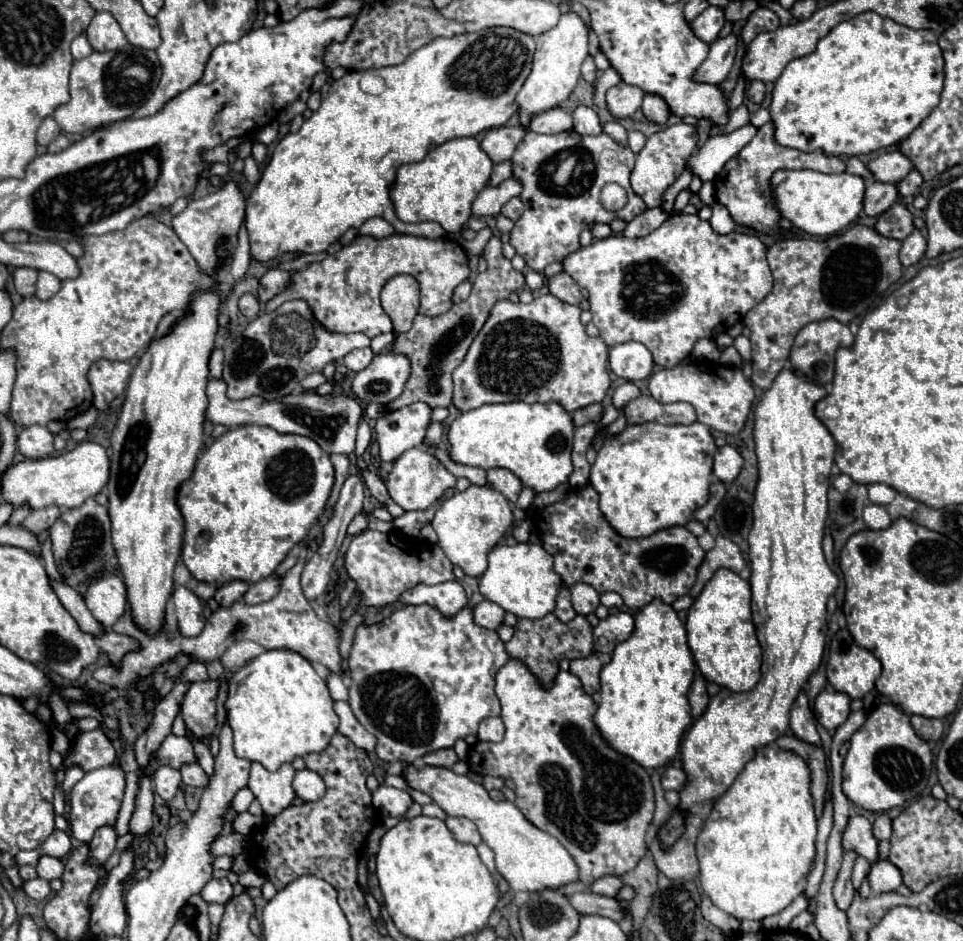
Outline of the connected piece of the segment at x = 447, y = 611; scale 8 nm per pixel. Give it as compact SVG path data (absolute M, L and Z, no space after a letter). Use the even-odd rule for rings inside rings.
M453 580L453 582L443 582L437 586L425 586L419 584L401 596L403 604L429 604L435 606L443 616L453 618L461 608L469 604L463 586Z

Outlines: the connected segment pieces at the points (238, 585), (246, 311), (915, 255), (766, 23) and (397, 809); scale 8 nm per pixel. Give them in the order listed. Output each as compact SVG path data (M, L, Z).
M233 580L233 582L227 582L227 584L223 584L223 586L219 586L217 588L217 592L215 592L215 600L217 600L217 604L219 606L231 606L233 602L239 602L243 596L245 596L245 592L249 590L249 584L247 582L243 582L243 580Z
M253 294L241 296L241 314L247 318L255 318L259 312L259 300Z
M913 230L905 240L901 248L901 264L907 268L911 264L917 264L927 250L927 240L921 236L919 230Z
M757 8L757 10L749 16L745 28L741 30L741 38L743 38L745 44L749 44L757 34L769 32L769 30L777 30L777 28L779 28L779 18L777 18L777 14L771 12L769 8Z
M381 784L373 792L373 806L381 816L403 816L411 804L413 804L411 796L393 786Z

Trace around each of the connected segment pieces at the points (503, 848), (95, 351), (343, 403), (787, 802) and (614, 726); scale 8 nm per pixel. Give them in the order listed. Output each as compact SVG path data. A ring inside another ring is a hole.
M409 766L405 770L405 780L415 790L429 794L449 816L465 816L477 824L483 842L495 852L499 874L509 882L509 892L503 894L507 902L521 890L557 890L579 880L579 868L565 846L555 836L533 826L513 802L491 800L481 784L475 784L467 776L459 776L449 768Z
M153 214L133 220L121 232L83 236L81 246L83 256L77 258L81 274L73 280L65 280L51 300L41 302L39 298L25 298L19 306L15 306L11 322L1 332L1 346L17 352L17 380L11 400L11 418L23 428L33 424L47 426L51 420L71 420L87 412L93 404L87 380L87 372L93 362L101 358L131 362L153 340L157 324L165 314L181 314L189 306L191 292L209 286L215 286L219 292L231 290L229 284L217 282L201 272L179 236Z
M211 378L207 384L207 418L213 424L223 424L227 428L241 424L269 426L281 434L299 434L315 440L327 454L351 454L355 450L355 434L359 420L363 416L361 404L351 396L319 396L315 392L287 394L277 400L265 400L261 396L251 396L245 400L229 400L225 394L225 382Z
M769 746L763 750L757 750L757 756L743 768L743 772L737 776L737 780L731 784L731 788L715 802L709 818L705 820L699 836L697 836L697 860L699 860L699 882L705 890L705 894L711 898L711 902L721 908L723 912L739 918L739 920L763 920L767 916L779 914L781 910L785 910L795 896L799 896L805 886L807 886L807 874L815 862L815 838L817 838L817 818L813 812L813 798L809 792L809 768L803 762L803 758L799 758L793 752L781 752L781 750L771 750Z
M649 602L635 616L635 630L629 640L617 644L611 662L601 668L601 704L593 714L593 722L605 742L643 768L661 768L673 760L683 734L693 722L687 702L693 670L693 654L687 646L683 622L669 604Z

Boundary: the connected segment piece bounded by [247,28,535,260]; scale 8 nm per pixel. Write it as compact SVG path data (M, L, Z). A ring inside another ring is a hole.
M485 28L481 32L473 32L473 34L461 34L461 36L453 36L453 38L433 38L429 44L421 46L419 50L415 50L403 64L399 66L387 66L387 68L369 69L365 71L347 72L341 80L335 80L329 86L327 96L321 102L321 108L317 112L313 112L313 116L309 120L303 122L301 130L295 134L287 134L283 140L277 142L273 156L267 164L267 168L263 170L265 174L261 174L259 184L255 186L253 194L247 200L247 232L249 232L249 240L251 240L251 254L257 260L273 260L285 252L295 252L295 254L313 254L313 252L325 252L347 228L359 228L365 220L381 216L385 218L389 224L393 224L395 232L399 234L415 234L415 236L425 236L425 238L441 238L445 236L445 230L437 224L437 222L420 222L415 224L405 224L397 218L393 202L389 198L389 190L391 184L395 182L395 172L401 164L409 164L409 162L419 162L427 156L429 150L433 150L435 146L451 140L451 138L461 138L461 136L477 136L483 130L491 130L491 128L499 128L505 126L507 120L519 110L519 104L515 102L517 92L521 90L523 82L527 80L529 72L531 72L531 56L535 52L535 40L533 36L519 32L515 28Z

